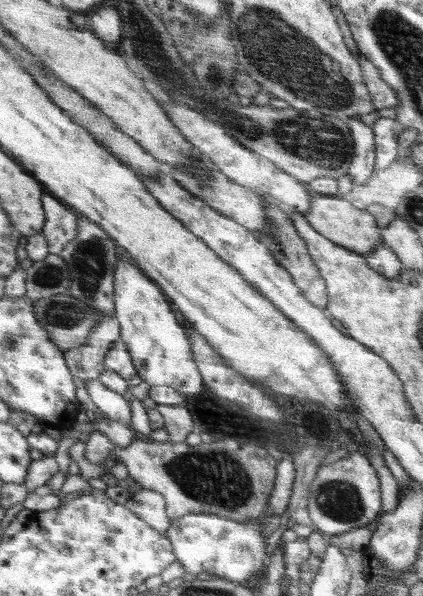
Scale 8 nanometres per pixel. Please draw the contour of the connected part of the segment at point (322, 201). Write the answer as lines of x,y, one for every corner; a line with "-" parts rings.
313,194
312,201
310,201
310,212
306,212
304,216
312,224
314,230
318,230
318,233
362,256
366,256
378,245
384,243
380,235
380,227
376,225
374,216
367,211
355,208
350,198

